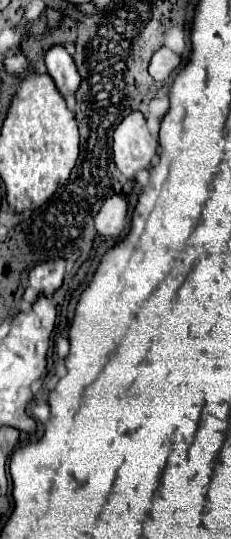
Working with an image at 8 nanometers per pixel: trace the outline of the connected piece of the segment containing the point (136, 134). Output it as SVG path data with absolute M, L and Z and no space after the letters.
M130 113L114 131L114 161L120 173L134 179L136 171L150 169L158 141L150 135L144 115Z

